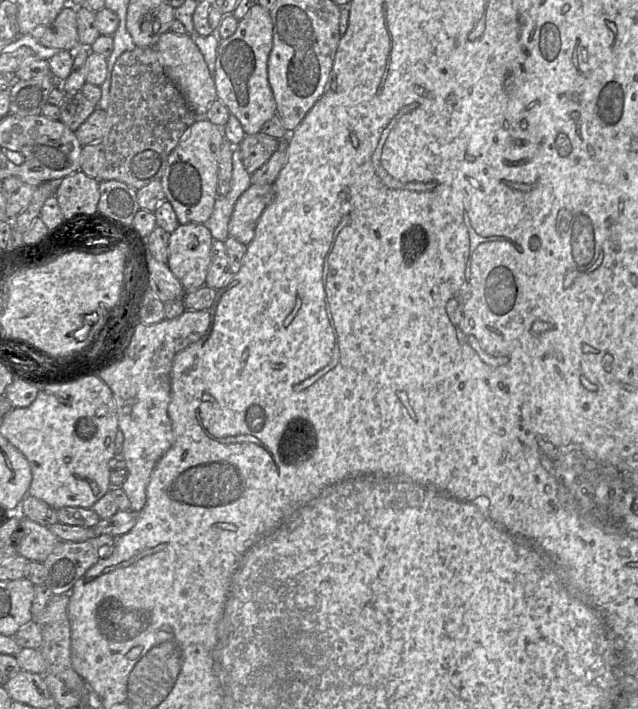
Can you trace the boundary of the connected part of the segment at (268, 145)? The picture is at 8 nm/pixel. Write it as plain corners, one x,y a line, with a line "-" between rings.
261,132
245,135
239,144
239,149
246,171
252,174
265,164
277,150
278,143
278,139

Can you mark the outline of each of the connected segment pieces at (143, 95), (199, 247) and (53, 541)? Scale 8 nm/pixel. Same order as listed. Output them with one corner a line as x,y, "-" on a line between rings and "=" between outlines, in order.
135,47
125,51
116,60
110,84
110,103
105,110
106,120
101,143
104,147
104,165
97,180
117,180
135,190
153,180
160,180
170,152
178,145
181,137
199,117
189,108
185,98
165,74
159,55
154,47
=
200,223
179,224
170,234
167,265
185,292
206,286
212,243
211,232
=
22,518
19,538
15,537
17,554
29,561
44,562
61,541
46,526
28,518

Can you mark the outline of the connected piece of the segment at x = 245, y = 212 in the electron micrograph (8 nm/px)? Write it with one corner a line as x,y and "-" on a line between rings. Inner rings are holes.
251,184
236,201
228,224
229,236
248,245
254,237
254,230
260,215
273,199
273,185

